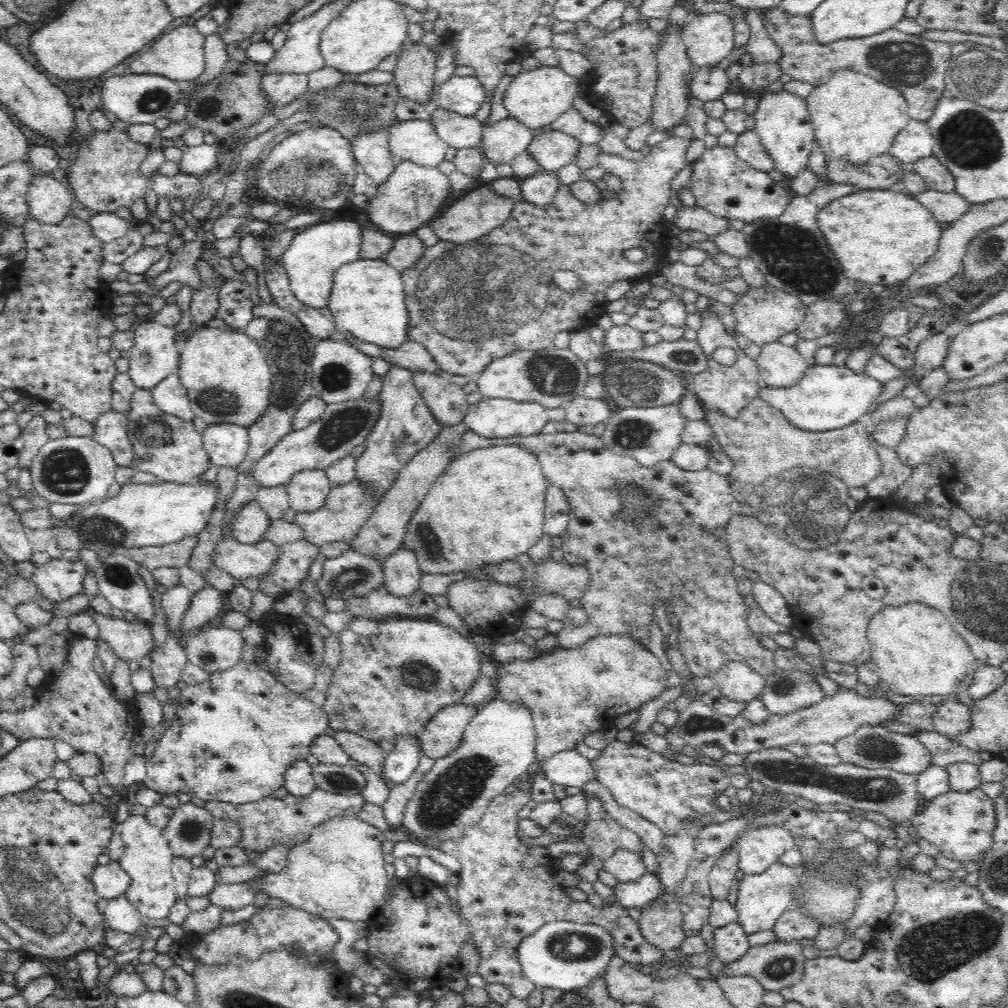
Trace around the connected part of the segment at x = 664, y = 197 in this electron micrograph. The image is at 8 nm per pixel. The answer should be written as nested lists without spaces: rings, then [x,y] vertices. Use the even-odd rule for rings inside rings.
[[[676,136],[666,138],[664,142],[653,146],[642,161],[627,160],[618,157],[618,155],[601,151],[600,156],[598,156],[598,164],[596,165],[602,167],[605,172],[611,173],[615,179],[618,178],[618,182],[623,186],[618,192],[618,197],[615,199],[602,199],[596,204],[584,203],[578,200],[570,190],[564,188],[559,189],[554,196],[554,200],[552,200],[552,204],[548,204],[546,209],[540,208],[535,204],[530,204],[525,200],[516,201],[508,220],[498,228],[495,228],[492,232],[486,234],[486,236],[481,236],[476,240],[464,244],[438,242],[433,244],[431,248],[426,248],[421,260],[413,268],[402,272],[402,279],[405,285],[405,302],[409,313],[409,341],[424,345],[424,348],[432,355],[432,359],[436,360],[436,363],[440,365],[440,369],[446,372],[447,376],[477,377],[480,372],[482,372],[492,360],[496,360],[496,358],[508,356],[508,354],[512,354],[512,352],[516,352],[516,350],[520,349],[528,349],[531,351],[542,350],[542,348],[548,348],[554,343],[555,336],[559,332],[579,332],[584,328],[597,325],[597,321],[606,314],[604,308],[609,304],[606,300],[606,292],[614,282],[628,281],[631,284],[635,284],[636,282],[644,280],[648,281],[650,280],[649,277],[655,275],[657,271],[663,270],[663,268],[667,266],[665,255],[675,242],[675,230],[666,221],[663,212],[670,202],[671,180],[677,175],[678,171],[681,171],[684,166],[688,165],[686,161],[686,150],[688,150],[690,143],[691,140],[678,138]],[[632,248],[641,248],[646,253],[646,258],[644,258],[643,262],[634,264],[626,260],[624,252]],[[558,271],[576,272],[576,275],[578,275],[580,281],[582,281],[580,290],[567,292],[553,283],[554,274]]]

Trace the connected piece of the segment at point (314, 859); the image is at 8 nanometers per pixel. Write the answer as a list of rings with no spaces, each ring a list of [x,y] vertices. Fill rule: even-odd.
[[[358,816],[337,817],[312,828],[307,841],[292,847],[287,856],[287,866],[279,874],[268,873],[262,880],[256,881],[254,878],[248,882],[256,893],[262,891],[269,897],[279,898],[288,905],[320,915],[325,919],[368,921],[380,914],[386,901],[384,896],[389,888],[389,878],[385,870],[386,860],[389,858],[382,853],[381,847],[384,840],[386,840],[384,831],[366,824]]]

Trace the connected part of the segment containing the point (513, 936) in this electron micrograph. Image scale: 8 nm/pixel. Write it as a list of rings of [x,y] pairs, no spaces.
[[[529,789],[516,790],[511,794],[500,794],[494,798],[484,812],[484,816],[480,818],[478,824],[467,826],[463,830],[461,837],[448,839],[445,841],[436,841],[434,839],[426,839],[425,844],[436,847],[442,852],[454,856],[460,861],[462,868],[458,872],[460,877],[460,886],[457,888],[457,903],[461,908],[461,914],[468,921],[468,927],[471,928],[471,940],[476,945],[478,953],[480,953],[480,966],[478,966],[478,974],[484,978],[487,983],[500,983],[506,985],[513,997],[526,1000],[534,990],[534,983],[524,977],[521,972],[521,964],[519,963],[517,954],[518,946],[522,939],[526,936],[534,934],[540,930],[544,924],[556,922],[558,920],[566,920],[577,922],[578,924],[595,924],[597,926],[608,926],[608,904],[602,907],[594,907],[588,901],[574,901],[564,892],[564,887],[559,887],[552,876],[557,872],[549,872],[546,865],[534,866],[527,868],[524,860],[530,854],[530,847],[521,844],[518,839],[518,813],[531,800],[532,792]]]

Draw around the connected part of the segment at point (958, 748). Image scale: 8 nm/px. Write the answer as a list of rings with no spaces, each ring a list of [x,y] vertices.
[[[935,730],[923,731],[909,734],[914,736],[930,750],[932,754],[932,765],[948,767],[958,762],[970,762],[980,764],[982,758],[977,752],[970,751],[953,740],[952,737],[943,736]]]

